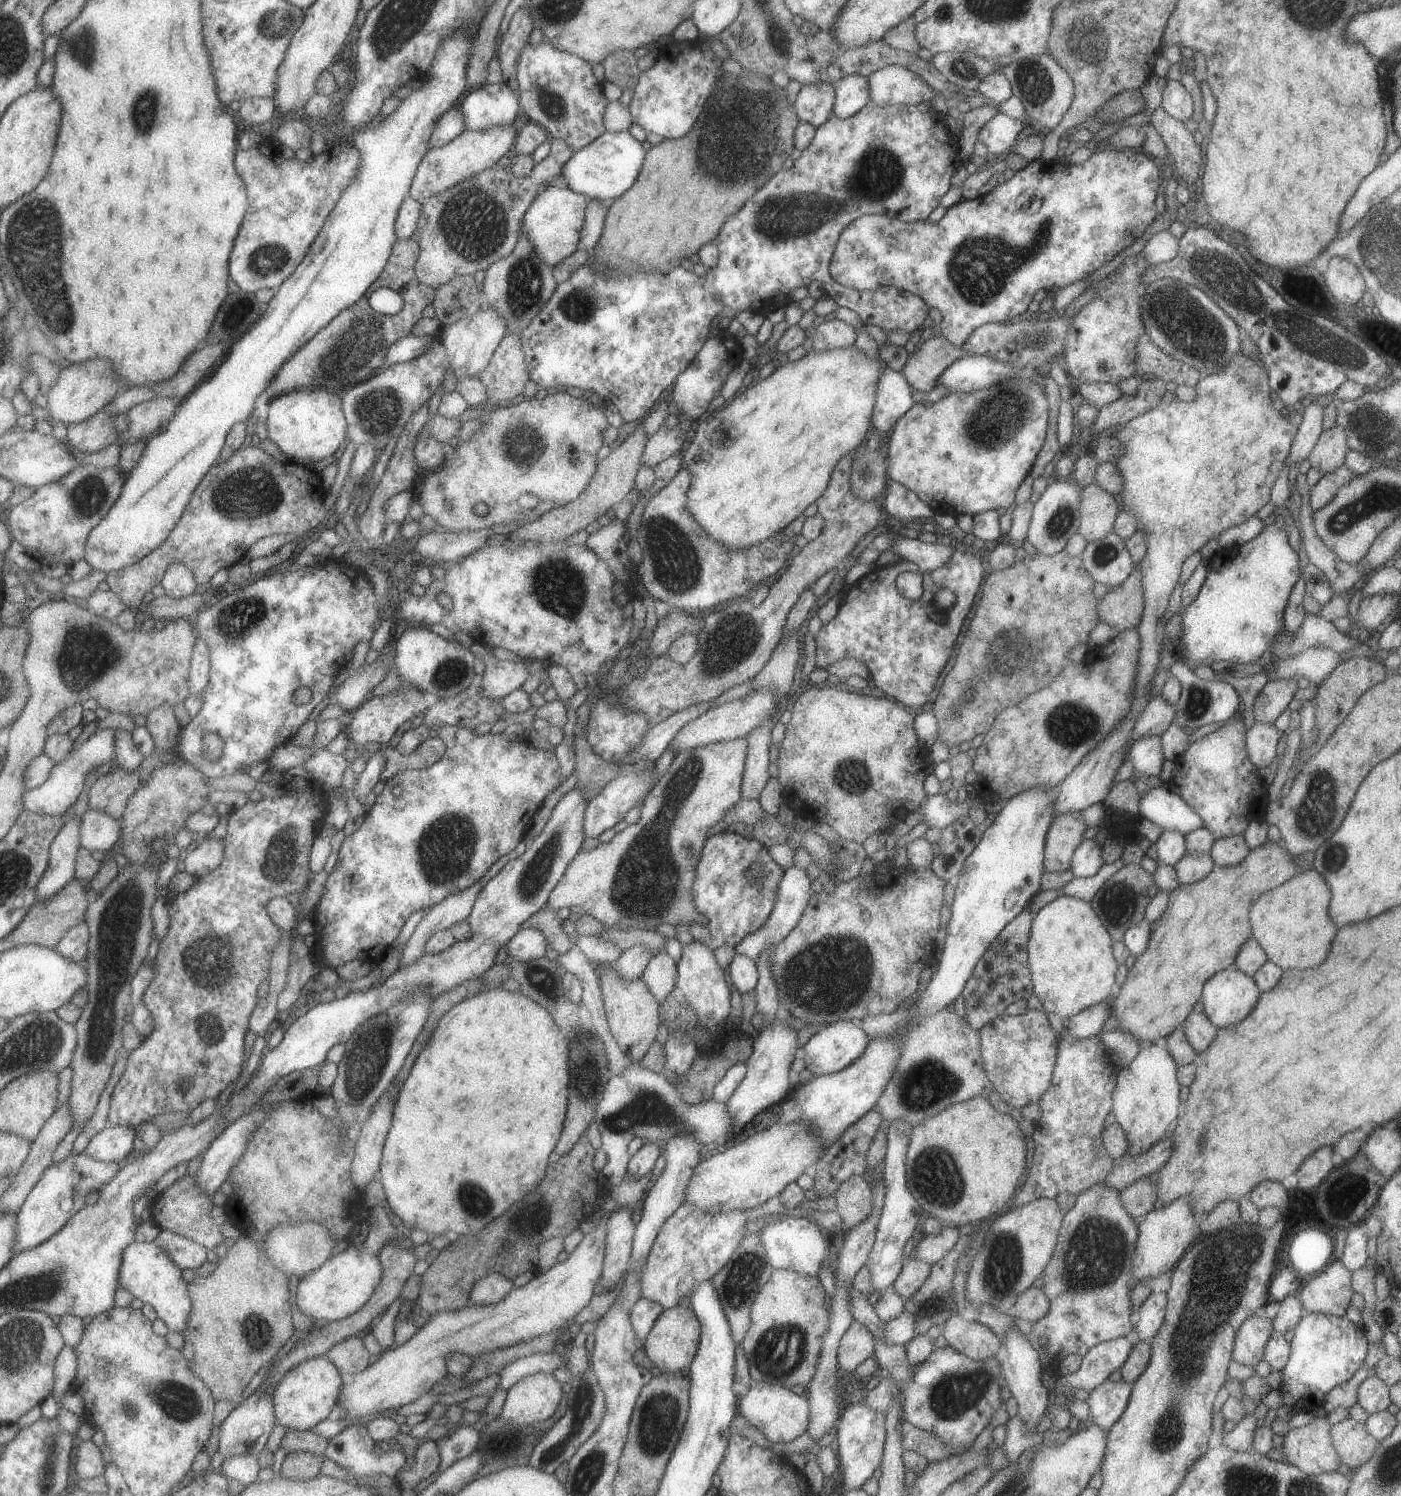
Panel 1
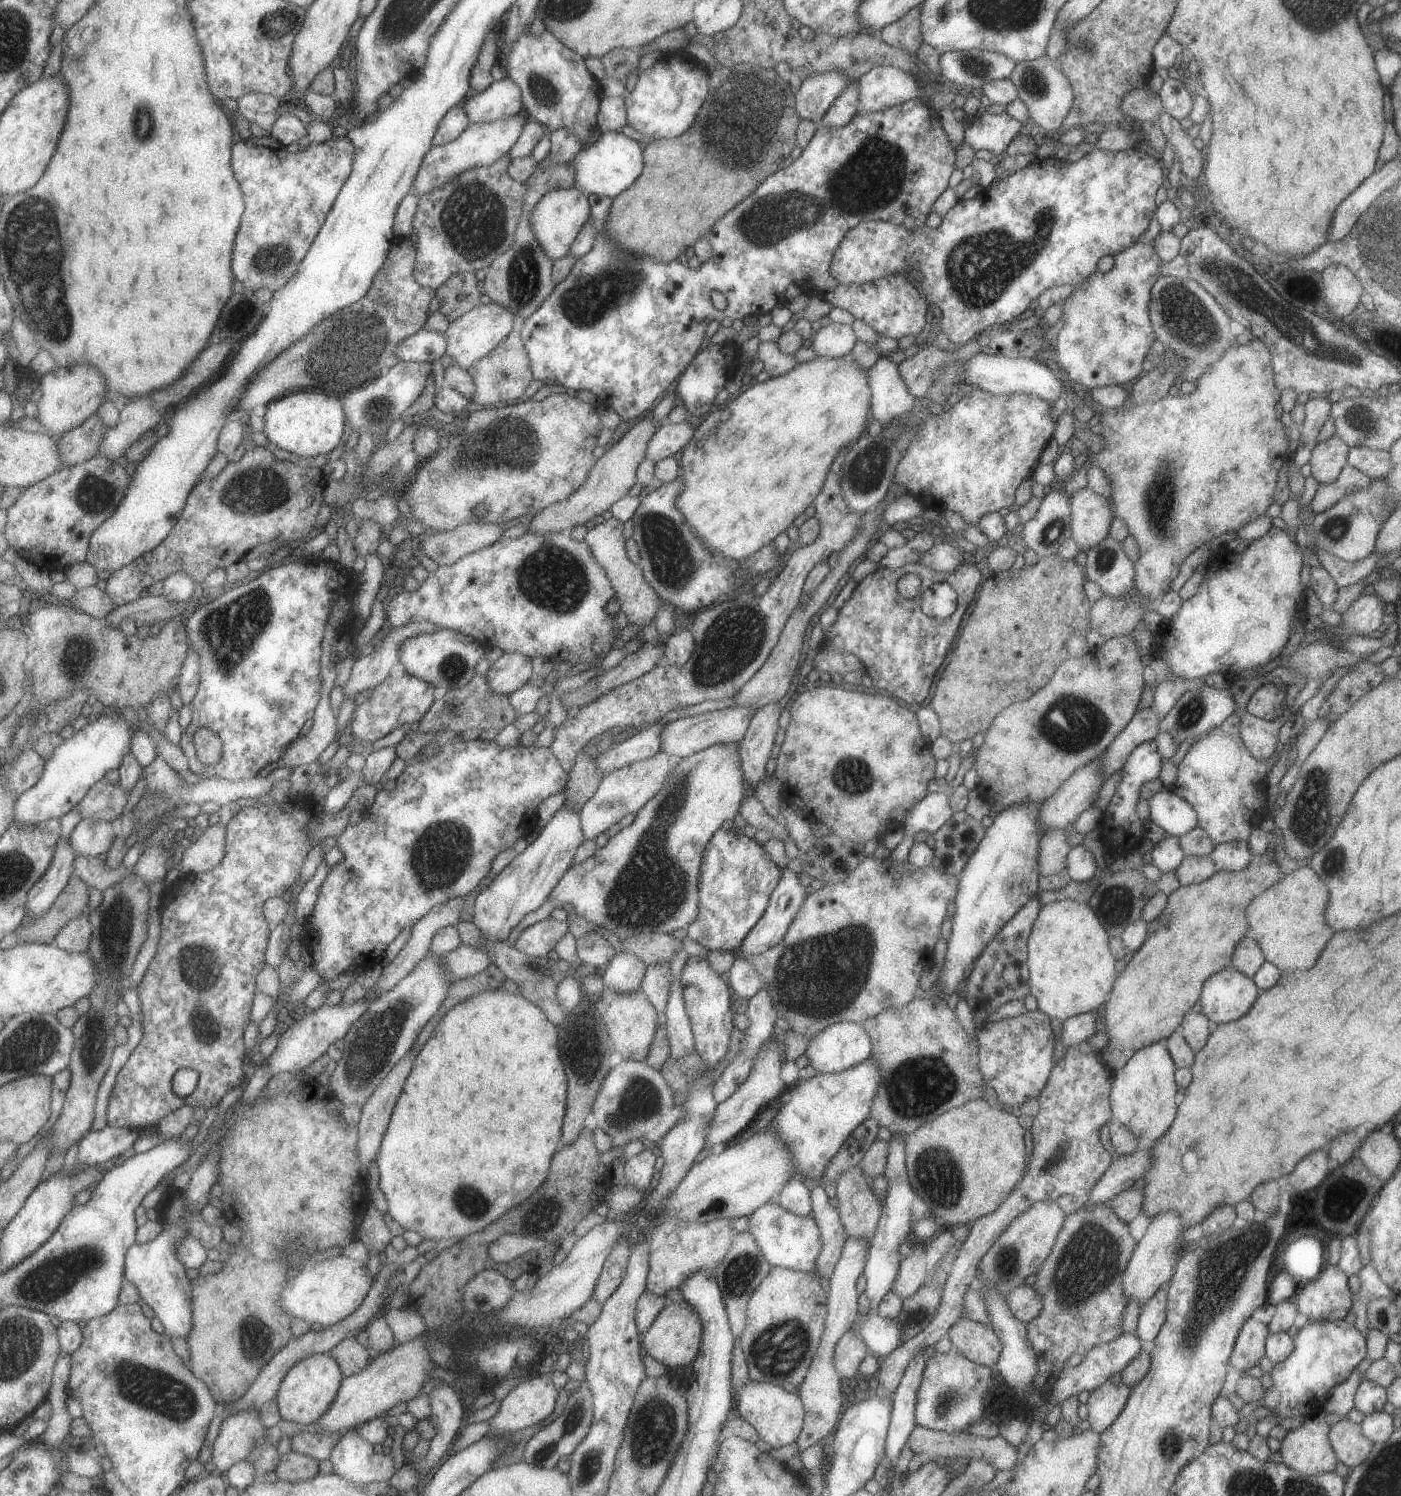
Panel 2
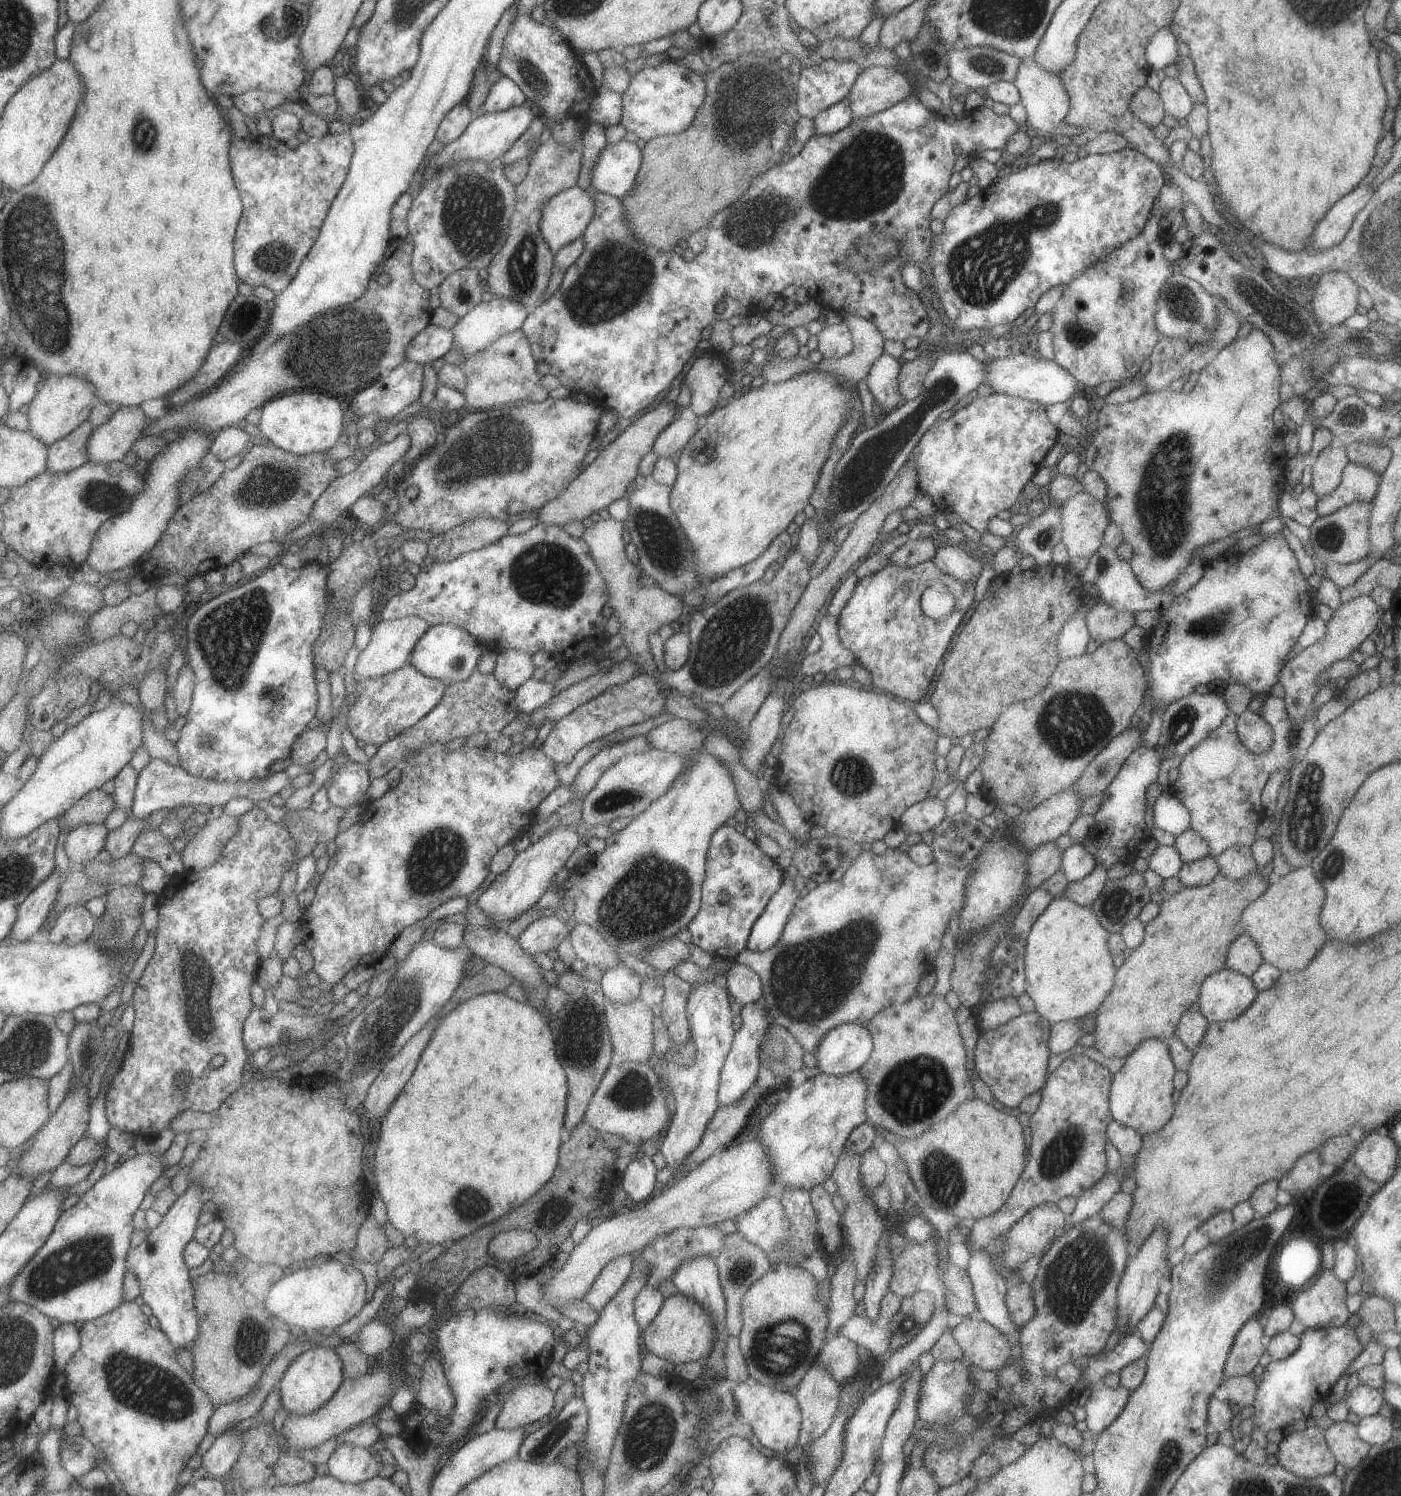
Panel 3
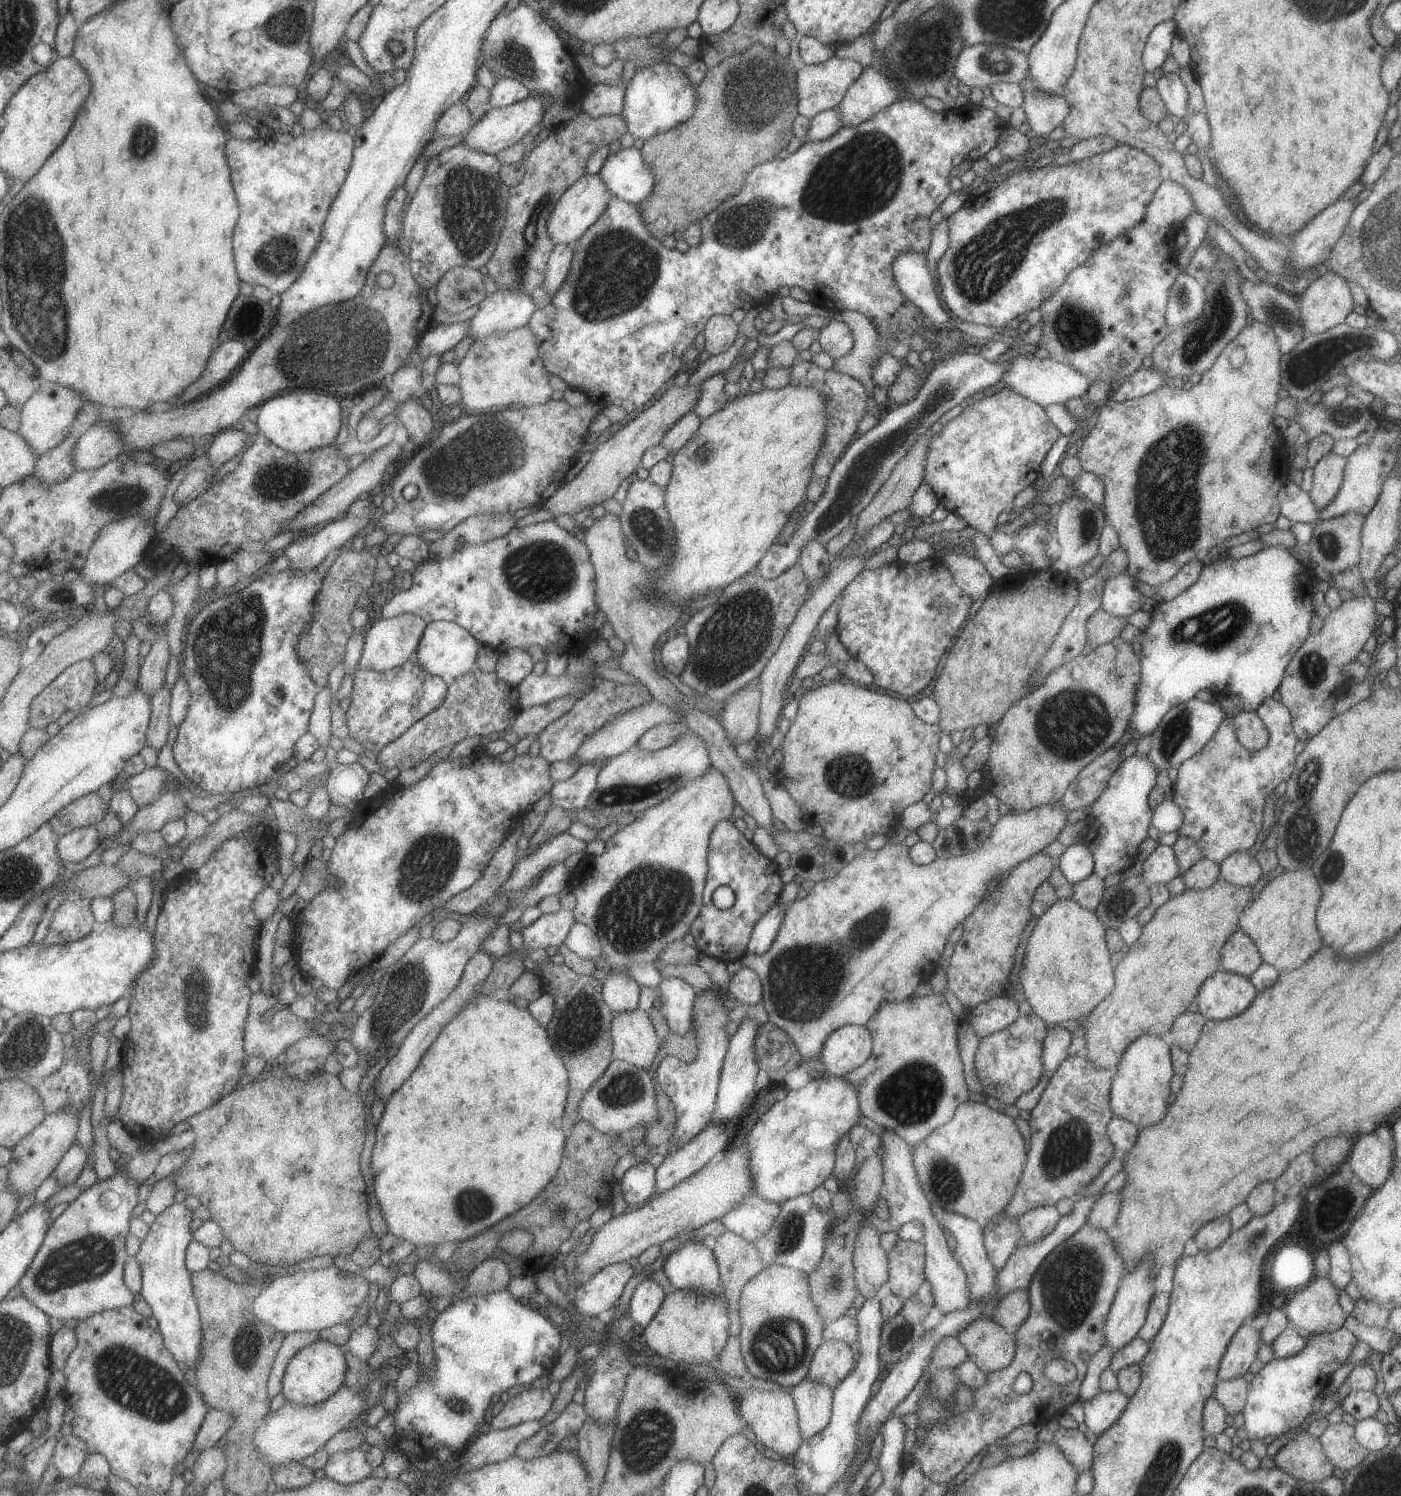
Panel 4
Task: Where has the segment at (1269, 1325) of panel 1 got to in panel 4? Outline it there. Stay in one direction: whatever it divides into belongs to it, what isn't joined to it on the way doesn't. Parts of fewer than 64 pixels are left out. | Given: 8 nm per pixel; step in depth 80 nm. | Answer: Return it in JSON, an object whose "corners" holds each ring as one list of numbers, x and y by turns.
{"corners":[[1249,1322,1240,1326,1218,1364,1218,1382,1244,1377,1256,1360,1261,1345,1258,1330,1251,1327]]}

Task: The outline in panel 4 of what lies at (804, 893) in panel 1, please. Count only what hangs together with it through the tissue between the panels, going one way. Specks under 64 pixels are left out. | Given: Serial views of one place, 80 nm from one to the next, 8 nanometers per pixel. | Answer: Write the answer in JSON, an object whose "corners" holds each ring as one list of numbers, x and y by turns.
{"corners":[[780,901,776,902,774,906,770,906,770,910,758,920,758,924,754,926,754,932,747,945,748,954,756,954,762,956,767,952,772,944,776,941,780,924,784,920,784,914,787,908]]}

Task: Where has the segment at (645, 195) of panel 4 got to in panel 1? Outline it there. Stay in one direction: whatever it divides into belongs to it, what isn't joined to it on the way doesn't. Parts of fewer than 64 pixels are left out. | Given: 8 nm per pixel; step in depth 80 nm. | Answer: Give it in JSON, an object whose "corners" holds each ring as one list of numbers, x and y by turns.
{"corners":[[606,131,588,146,574,151,566,161,561,175,566,179,568,188,575,193,582,193,590,199,615,200,623,195,638,178,643,170,647,148,629,131]]}

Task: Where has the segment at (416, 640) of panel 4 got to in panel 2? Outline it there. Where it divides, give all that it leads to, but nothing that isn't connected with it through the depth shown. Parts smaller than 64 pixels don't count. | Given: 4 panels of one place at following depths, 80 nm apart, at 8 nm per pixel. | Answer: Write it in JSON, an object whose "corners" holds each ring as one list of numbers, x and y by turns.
{"corners":[[432,621,411,623,405,627,392,627,388,624,376,638,374,652,369,656,362,656,356,661,352,675,343,687,344,695,354,702,356,696,362,694,364,690,368,690,368,688,375,689,379,684,388,680,392,674,401,670,401,650,410,637,415,637,420,633,437,633,440,629,442,628]]}

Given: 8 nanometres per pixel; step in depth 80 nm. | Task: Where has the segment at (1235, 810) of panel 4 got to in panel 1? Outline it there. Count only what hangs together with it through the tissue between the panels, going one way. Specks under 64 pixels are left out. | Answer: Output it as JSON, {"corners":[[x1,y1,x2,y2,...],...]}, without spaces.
{"corners":[[1233,716,1227,720,1226,726,1214,733,1190,743,1188,750,1178,760,1173,777,1166,783,1172,792,1175,792,1186,802,1191,811,1194,811,1202,820,1206,828,1211,830,1215,839,1227,836,1242,835,1243,830,1255,820,1264,818,1269,806,1268,786,1252,764,1246,746,1246,730,1244,723,1235,720]]}

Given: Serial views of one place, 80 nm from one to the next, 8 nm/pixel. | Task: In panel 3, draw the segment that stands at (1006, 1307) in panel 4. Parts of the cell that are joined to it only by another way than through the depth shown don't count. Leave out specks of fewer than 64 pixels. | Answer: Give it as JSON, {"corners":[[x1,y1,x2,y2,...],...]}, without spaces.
{"corners":[[1024,1282,1008,1288,1006,1306,1012,1322,1014,1322,1019,1329,1024,1327,1034,1318,1034,1314,1036,1313,1031,1286]]}

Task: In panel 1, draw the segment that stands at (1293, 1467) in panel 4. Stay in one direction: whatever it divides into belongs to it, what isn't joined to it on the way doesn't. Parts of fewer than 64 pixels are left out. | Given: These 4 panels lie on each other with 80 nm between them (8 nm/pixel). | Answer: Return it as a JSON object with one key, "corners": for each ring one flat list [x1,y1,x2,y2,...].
{"corners":[[1315,1418,1305,1426,1290,1429,1283,1443,1287,1462,1306,1475,1337,1471,1341,1458,1332,1442,1331,1426,1328,1419]]}

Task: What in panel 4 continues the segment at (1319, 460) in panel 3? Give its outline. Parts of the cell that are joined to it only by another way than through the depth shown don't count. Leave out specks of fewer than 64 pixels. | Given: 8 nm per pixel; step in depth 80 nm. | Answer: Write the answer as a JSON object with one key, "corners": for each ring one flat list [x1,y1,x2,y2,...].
{"corners":[[1331,452,1320,458,1313,468,1314,481,1309,494,1319,511,1324,510,1340,491,1346,464,1347,458]]}

